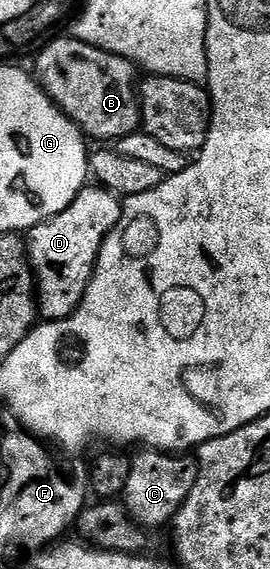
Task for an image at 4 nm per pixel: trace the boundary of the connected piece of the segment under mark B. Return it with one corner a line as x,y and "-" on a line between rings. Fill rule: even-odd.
72,37
53,39
38,53
35,75
57,108
90,140
116,141
141,127
139,68
130,59

